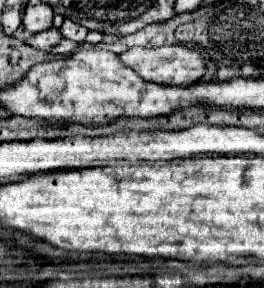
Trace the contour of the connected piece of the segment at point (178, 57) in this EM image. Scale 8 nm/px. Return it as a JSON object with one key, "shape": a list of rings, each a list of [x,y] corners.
{"shape":[[[164,45],[160,49],[128,49],[120,61],[134,69],[144,81],[188,87],[204,75],[204,59],[198,51],[184,45]]]}

